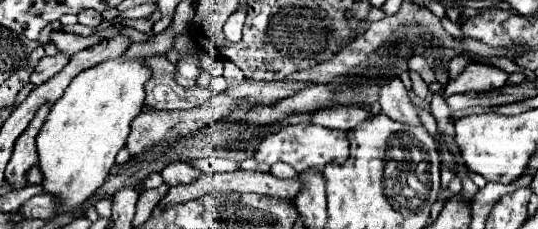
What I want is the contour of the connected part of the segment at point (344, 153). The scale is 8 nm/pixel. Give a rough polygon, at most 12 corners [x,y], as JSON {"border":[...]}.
{"border":[[281,125],[263,137],[257,163],[321,171],[349,157],[345,131]]}

